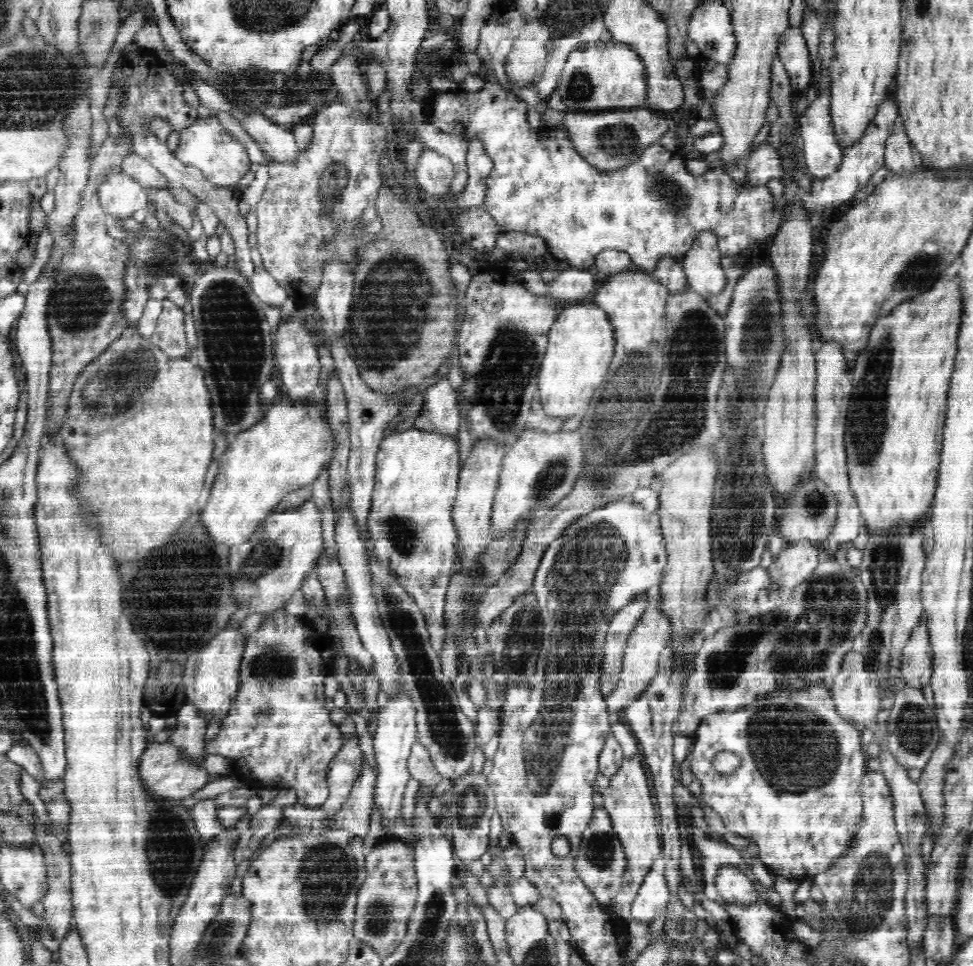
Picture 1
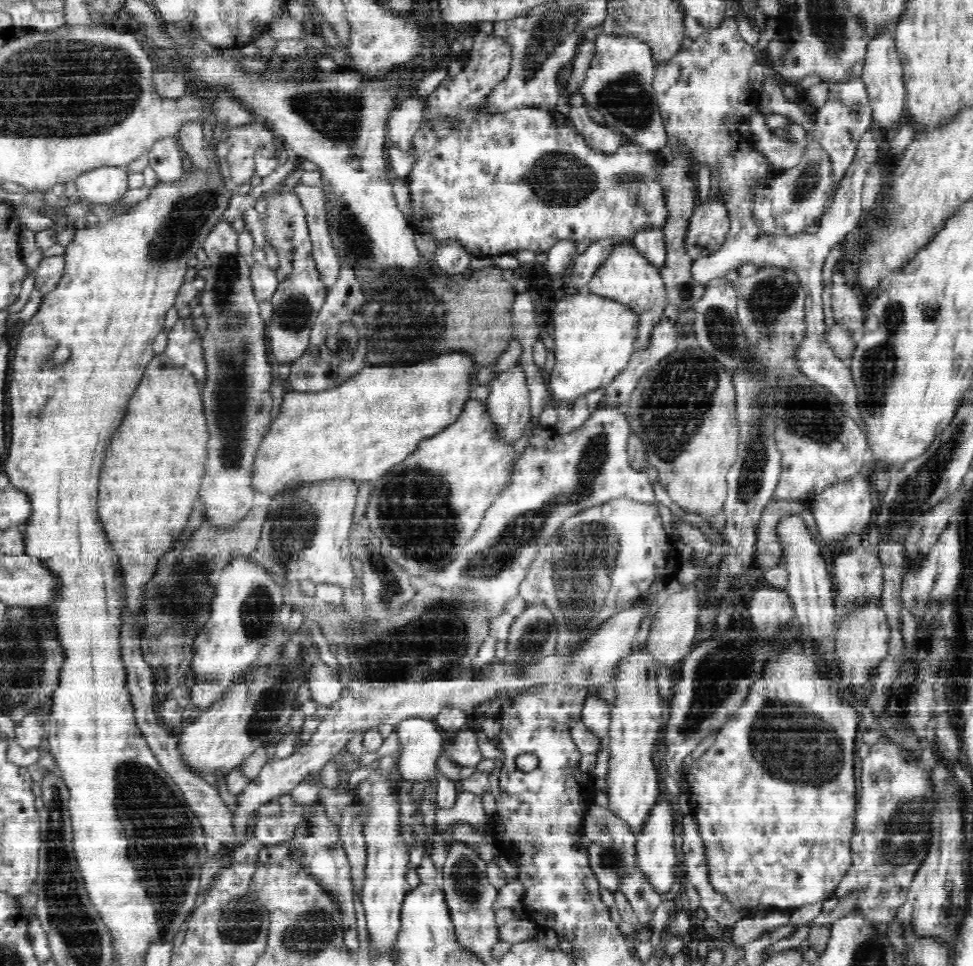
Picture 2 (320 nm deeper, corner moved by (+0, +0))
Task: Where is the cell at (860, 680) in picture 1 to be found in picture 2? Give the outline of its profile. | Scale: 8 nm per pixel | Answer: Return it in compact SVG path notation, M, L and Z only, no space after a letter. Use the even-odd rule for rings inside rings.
M872 602L858 612L846 615L846 619L837 628L838 633L834 647L836 652L836 664L840 668L840 678L852 686L862 686L866 684L870 672L884 660L884 656L889 654L889 641L891 629L887 622L886 611L882 609L880 602Z

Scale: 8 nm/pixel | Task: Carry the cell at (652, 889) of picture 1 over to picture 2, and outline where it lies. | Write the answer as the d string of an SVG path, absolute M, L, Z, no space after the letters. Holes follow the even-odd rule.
M662 795L654 806L642 832L637 836L637 866L650 879L652 887L659 893L666 893L675 880L676 850L674 849L674 819L668 795Z

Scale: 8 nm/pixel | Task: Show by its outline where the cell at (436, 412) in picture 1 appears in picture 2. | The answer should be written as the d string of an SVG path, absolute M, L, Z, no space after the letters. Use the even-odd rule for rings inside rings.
M450 352L437 356L435 359L422 364L414 364L414 366L405 367L383 367L383 366L366 366L357 372L354 376L347 378L342 384L335 386L328 390L321 390L318 392L298 392L290 390L290 394L284 394L284 404L281 404L280 416L276 418L276 422L271 422L271 428L258 446L258 452L255 453L254 464L251 465L250 484L255 492L261 492L271 499L274 495L290 490L290 488L297 488L304 486L304 484L318 483L321 481L334 479L352 479L357 482L373 481L386 474L394 465L400 464L402 460L410 456L415 450L415 446L419 441L426 440L428 437L435 436L443 429L446 429L455 420L458 420L460 413L463 411L466 402L470 400L470 392L474 388L474 376L478 368L474 367L475 362L472 357L466 354L459 354L459 352Z

